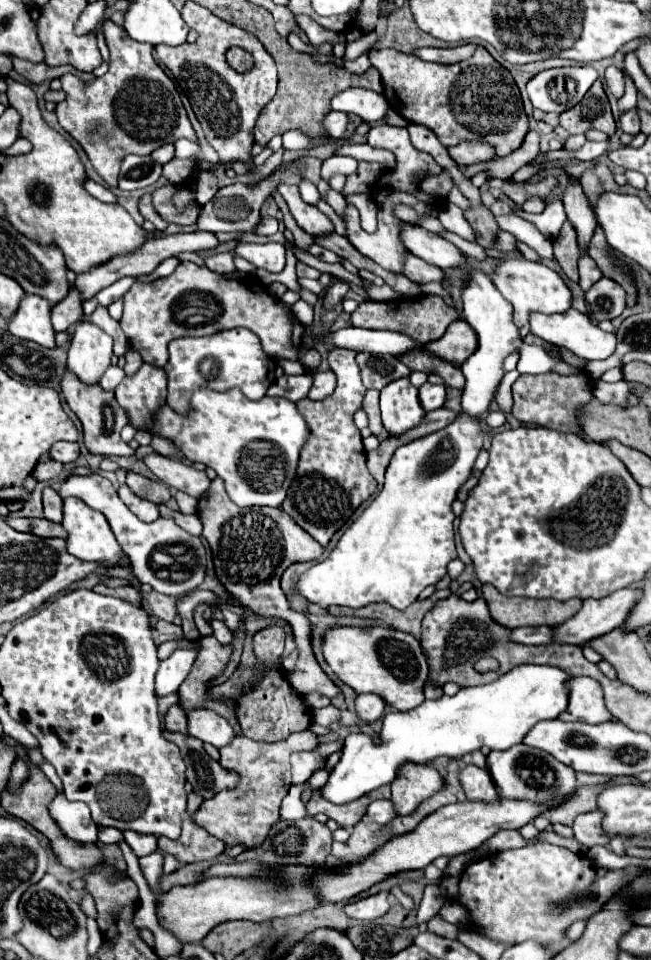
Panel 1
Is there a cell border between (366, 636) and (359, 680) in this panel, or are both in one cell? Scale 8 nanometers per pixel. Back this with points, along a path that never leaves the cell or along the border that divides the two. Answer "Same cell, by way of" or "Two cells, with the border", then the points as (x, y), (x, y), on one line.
Same cell, by way of (369, 658)

